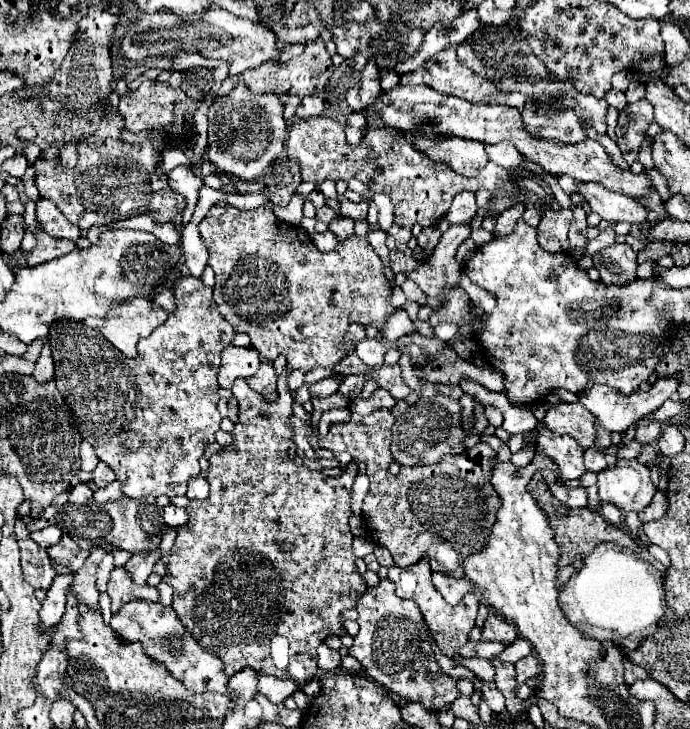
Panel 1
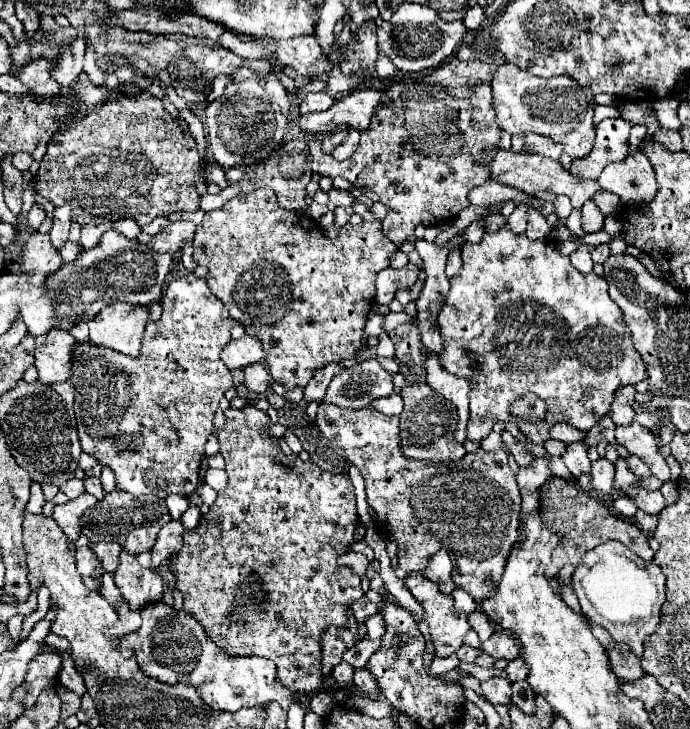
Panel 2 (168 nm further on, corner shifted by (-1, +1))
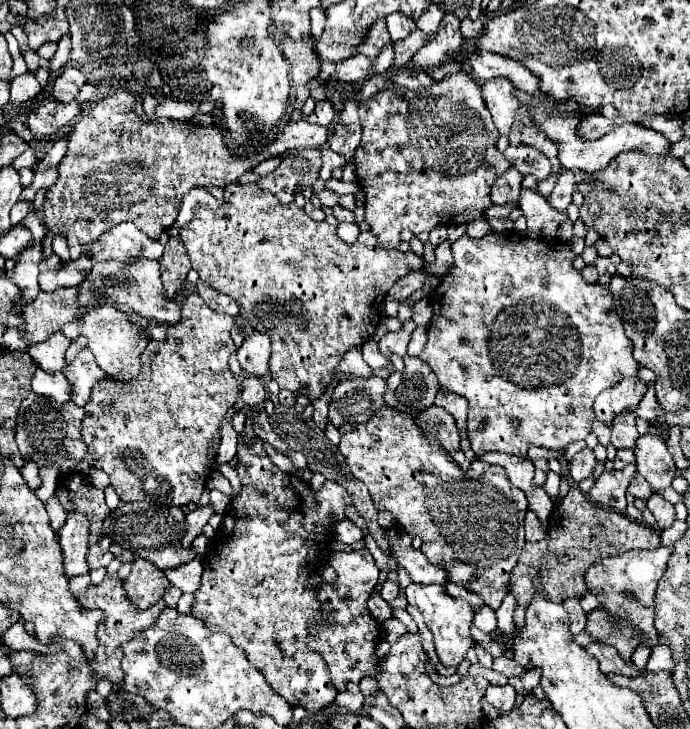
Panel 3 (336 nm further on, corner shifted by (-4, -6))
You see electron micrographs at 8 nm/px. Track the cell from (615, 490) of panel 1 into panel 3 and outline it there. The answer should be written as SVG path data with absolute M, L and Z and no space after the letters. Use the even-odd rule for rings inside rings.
M652 494L648 498L648 510L652 512L652 516L656 518L658 526L664 530L674 522L674 506L670 502L666 502L662 496Z

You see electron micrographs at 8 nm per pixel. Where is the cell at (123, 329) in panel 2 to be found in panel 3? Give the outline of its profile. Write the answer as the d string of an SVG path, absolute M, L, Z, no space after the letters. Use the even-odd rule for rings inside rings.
M114 306L92 308L80 322L80 334L88 338L88 348L92 350L98 366L108 376L112 376L112 378L134 378L138 374L138 370L142 368L140 354L148 344L144 328L140 324L128 320L128 316L124 316L124 312L116 310Z

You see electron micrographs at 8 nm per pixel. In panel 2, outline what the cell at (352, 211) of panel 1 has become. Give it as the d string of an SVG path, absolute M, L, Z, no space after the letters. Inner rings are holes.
M332 187L327 191L327 195L335 207L351 207L353 205L353 195L349 191Z

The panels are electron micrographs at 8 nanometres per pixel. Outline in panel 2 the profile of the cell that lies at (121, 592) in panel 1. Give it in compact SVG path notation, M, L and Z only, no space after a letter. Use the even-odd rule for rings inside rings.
M127 551L121 553L121 565L115 571L115 583L133 611L139 611L143 605L163 593L161 577L153 569L141 567L137 557Z

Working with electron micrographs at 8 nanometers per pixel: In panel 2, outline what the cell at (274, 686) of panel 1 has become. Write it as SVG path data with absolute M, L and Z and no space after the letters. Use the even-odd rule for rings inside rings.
M155 603L141 609L143 627L139 629L139 667L145 675L151 675L151 679L157 679L159 683L175 685L175 683L187 683L197 689L199 697L213 709L213 711L237 711L243 707L263 707L269 703L279 703L283 709L289 709L295 695L287 691L275 675L275 663L263 657L233 657L225 653L221 647L217 647L209 635L203 631L201 623L187 615L185 611L175 611L167 603Z

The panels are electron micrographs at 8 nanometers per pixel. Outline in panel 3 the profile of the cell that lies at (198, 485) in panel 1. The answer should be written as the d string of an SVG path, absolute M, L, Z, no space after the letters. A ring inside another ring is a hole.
M210 490L210 506L214 506L214 510L218 514L224 514L228 510L228 506L230 506L230 498L224 496L218 490Z

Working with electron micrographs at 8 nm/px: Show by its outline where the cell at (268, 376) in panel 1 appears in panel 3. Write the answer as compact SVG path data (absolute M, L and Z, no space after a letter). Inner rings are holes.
M248 376L248 378L244 378L242 386L240 386L240 394L242 394L242 400L250 408L256 408L256 406L264 404L266 398L268 398L268 390L266 390L264 378L260 378L260 376Z

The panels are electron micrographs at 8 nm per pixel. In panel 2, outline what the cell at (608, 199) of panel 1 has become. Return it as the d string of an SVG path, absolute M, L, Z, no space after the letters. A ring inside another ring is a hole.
M493 151L493 161L491 165L491 179L507 183L511 187L517 187L521 191L525 191L527 195L533 195L541 201L551 201L555 199L555 195L567 195L571 199L573 209L581 209L583 203L587 199L593 197L595 191L599 191L599 183L597 181L581 181L575 179L569 171L565 171L557 161L551 159L543 159L539 155L527 155L527 153L513 153L513 151Z

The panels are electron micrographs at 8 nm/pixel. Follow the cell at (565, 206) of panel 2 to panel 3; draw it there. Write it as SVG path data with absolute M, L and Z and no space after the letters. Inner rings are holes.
M522 190L520 194L520 210L528 218L528 230L526 236L539 239L542 234L542 226L550 221L559 224L568 219L566 211L557 211L550 206L548 198L538 194L536 190Z

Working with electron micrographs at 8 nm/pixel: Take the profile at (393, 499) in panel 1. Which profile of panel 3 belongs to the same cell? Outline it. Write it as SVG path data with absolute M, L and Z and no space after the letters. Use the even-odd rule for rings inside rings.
M390 406L378 410L368 424L342 426L338 448L346 456L352 474L368 486L376 510L392 512L402 532L412 538L422 538L422 552L432 564L446 566L450 582L466 586L466 590L482 596L492 610L498 610L508 590L510 572L524 546L524 516L528 510L524 492L512 486L506 470L502 466L474 460L472 468L464 472L436 440L420 436L410 414L398 412Z

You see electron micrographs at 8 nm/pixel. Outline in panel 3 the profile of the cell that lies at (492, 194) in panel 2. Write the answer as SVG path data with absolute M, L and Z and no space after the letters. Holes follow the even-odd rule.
M508 168L492 186L490 190L490 200L492 204L498 206L506 206L506 204L514 204L518 206L518 198L520 198L520 182L522 182L522 174L514 168Z

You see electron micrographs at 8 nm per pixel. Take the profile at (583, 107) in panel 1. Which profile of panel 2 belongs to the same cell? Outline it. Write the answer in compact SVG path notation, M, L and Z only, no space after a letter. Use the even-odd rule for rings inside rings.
M503 63L493 73L491 89L493 89L495 119L501 131L507 131L511 135L513 133L543 135L553 143L561 143L563 151L571 159L581 159L593 149L593 143L595 143L594 95L585 87L581 87L573 77L557 75L551 79L543 79L519 69L513 63Z

